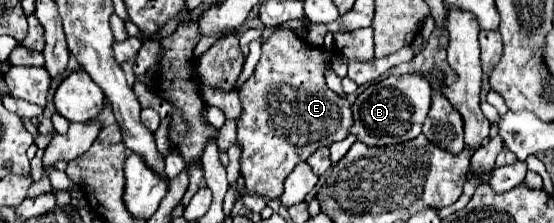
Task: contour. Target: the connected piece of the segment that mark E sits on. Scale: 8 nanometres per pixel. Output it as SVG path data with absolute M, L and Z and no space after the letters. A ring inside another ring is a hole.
M276 29L264 43L262 43L262 55L260 55L260 61L258 61L258 65L256 65L256 69L254 69L254 73L252 73L252 77L240 87L240 91L238 91L238 95L240 95L240 99L242 99L242 105L244 105L244 113L242 113L242 117L240 117L240 121L238 121L238 141L240 141L240 145L242 145L242 179L244 179L244 185L246 185L246 189L250 191L250 193L258 193L258 195L262 195L262 197L268 197L268 199L280 199L280 195L282 195L282 185L284 185L284 179L286 179L286 175L294 169L294 165L298 165L298 163L302 163L302 161L306 161L318 147L326 147L326 145L332 145L334 141L342 141L348 133L350 133L350 125L352 125L352 111L350 111L350 103L346 101L346 97L342 97L342 95L336 95L334 91L330 91L328 87L326 87L326 83L324 83L324 55L322 55L322 51L320 49L316 49L316 47L308 47L306 45L306 41L300 41L300 37L298 35L294 35L290 29ZM270 89L280 89L280 91L284 91L284 95L280 93L280 101L278 103L268 103L268 97L270 97Z

